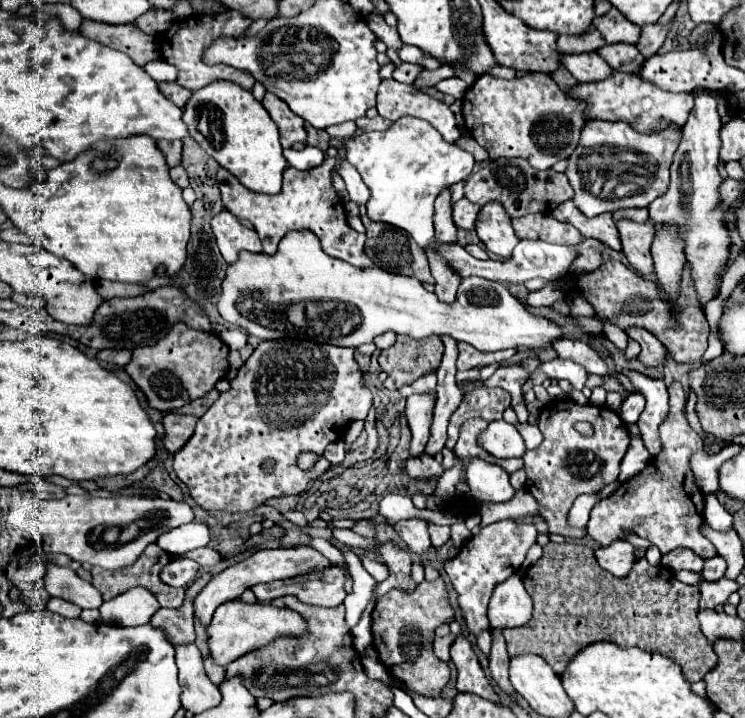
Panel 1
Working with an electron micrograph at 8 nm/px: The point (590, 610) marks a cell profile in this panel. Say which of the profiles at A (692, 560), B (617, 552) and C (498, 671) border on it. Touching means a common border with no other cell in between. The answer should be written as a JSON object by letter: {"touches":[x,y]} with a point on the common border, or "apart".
{"A":{"touches":[667,567]},"B":{"touches":[610,572]},"C":{"touches":[505,643]}}

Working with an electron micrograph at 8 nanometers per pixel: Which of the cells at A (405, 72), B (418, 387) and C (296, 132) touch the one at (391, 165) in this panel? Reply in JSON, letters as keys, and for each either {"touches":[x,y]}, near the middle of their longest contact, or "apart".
{"A":"apart","B":"apart","C":"apart"}

